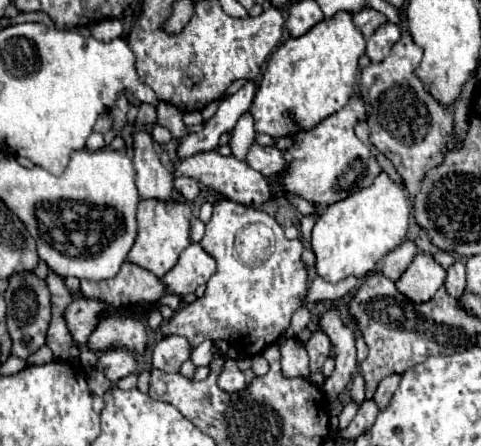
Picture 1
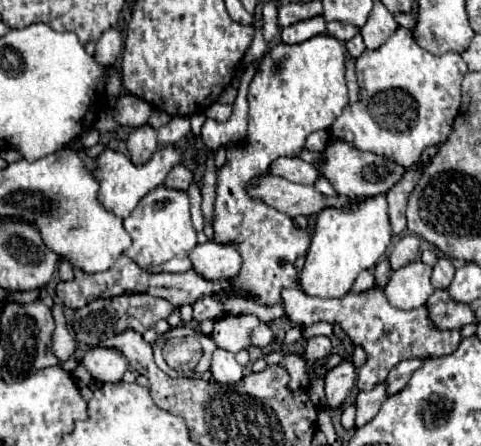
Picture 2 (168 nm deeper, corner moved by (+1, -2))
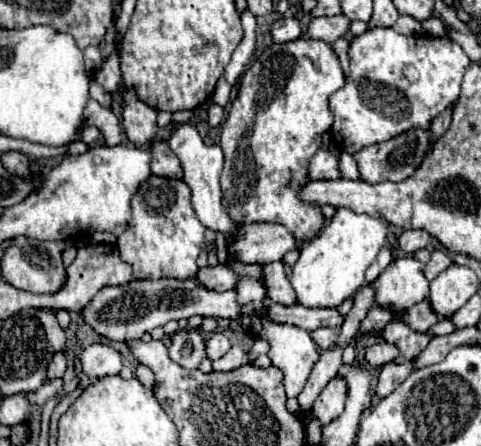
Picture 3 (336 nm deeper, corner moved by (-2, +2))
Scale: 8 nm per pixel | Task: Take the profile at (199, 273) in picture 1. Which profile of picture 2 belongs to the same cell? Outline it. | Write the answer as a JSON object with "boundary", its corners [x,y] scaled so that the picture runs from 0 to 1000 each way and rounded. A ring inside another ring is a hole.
{"boundary":[[[447,540],[410,549],[397,563],[397,585],[401,603],[426,617],[430,626],[489,621],[505,590],[489,545],[447,545]]]}

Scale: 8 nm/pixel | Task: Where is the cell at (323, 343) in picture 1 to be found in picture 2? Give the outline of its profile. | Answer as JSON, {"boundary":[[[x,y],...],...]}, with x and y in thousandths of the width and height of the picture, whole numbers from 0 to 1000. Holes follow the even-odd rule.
{"boundary":[[[659,751],[659,756],[647,756],[642,769],[638,769],[638,805],[651,805],[651,809],[676,809],[684,796],[688,796],[688,765],[684,756],[672,756],[672,751]]]}

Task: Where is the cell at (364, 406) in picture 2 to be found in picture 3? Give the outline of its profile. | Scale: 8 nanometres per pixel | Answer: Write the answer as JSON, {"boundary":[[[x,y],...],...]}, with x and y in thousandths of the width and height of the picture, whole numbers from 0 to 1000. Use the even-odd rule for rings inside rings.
{"boundary":[[[857,809],[836,814],[836,818],[819,818],[819,814],[802,814],[786,841],[786,859],[778,868],[778,881],[794,895],[802,886],[811,886],[848,841],[857,836]]]}

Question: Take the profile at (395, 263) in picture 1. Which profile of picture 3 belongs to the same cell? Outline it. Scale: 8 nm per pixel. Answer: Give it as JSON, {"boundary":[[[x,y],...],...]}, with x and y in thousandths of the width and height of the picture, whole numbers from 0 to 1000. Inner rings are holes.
{"boundary":[[[836,518],[832,522],[832,558],[844,563],[848,572],[865,567],[869,558],[886,554],[894,540],[894,527],[886,518]]]}

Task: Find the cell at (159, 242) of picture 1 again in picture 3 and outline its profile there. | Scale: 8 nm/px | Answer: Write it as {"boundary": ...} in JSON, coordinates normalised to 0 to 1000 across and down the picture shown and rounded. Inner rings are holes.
{"boundary":[[[316,392],[316,401],[308,401],[308,410],[299,410],[299,419],[291,419],[291,428],[283,428],[283,437],[274,442],[274,491],[266,500],[266,513],[241,540],[254,581],[274,594],[279,617],[287,626],[395,626],[412,608],[407,581],[416,572],[420,549],[424,504],[403,478],[395,419],[383,406],[324,392]]]}

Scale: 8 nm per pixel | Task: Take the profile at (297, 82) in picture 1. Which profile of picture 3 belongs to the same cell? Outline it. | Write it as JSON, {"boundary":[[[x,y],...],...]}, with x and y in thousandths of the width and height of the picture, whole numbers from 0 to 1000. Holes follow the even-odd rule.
{"boundary":[[[632,83],[632,87],[615,87],[607,96],[570,96],[561,101],[528,141],[524,150],[503,168],[503,182],[499,182],[499,209],[495,217],[486,222],[482,231],[482,244],[474,253],[474,267],[466,271],[462,280],[462,303],[457,303],[457,330],[466,339],[466,388],[462,388],[462,455],[466,455],[466,469],[470,478],[478,482],[482,496],[507,496],[516,487],[516,500],[532,500],[532,496],[553,496],[553,500],[582,500],[590,504],[607,531],[615,540],[644,540],[661,518],[665,509],[674,504],[674,487],[665,478],[665,464],[661,460],[640,460],[640,455],[628,455],[620,442],[615,442],[615,419],[632,415],[640,406],[640,365],[644,365],[644,352],[661,339],[661,330],[669,330],[669,303],[690,285],[694,276],[694,258],[686,249],[686,213],[699,209],[703,200],[711,200],[719,186],[715,177],[715,164],[711,164],[711,150],[707,150],[707,137],[703,137],[703,123],[694,119],[690,101],[682,101],[678,92],[665,92],[665,87],[644,87],[644,83]]]}

